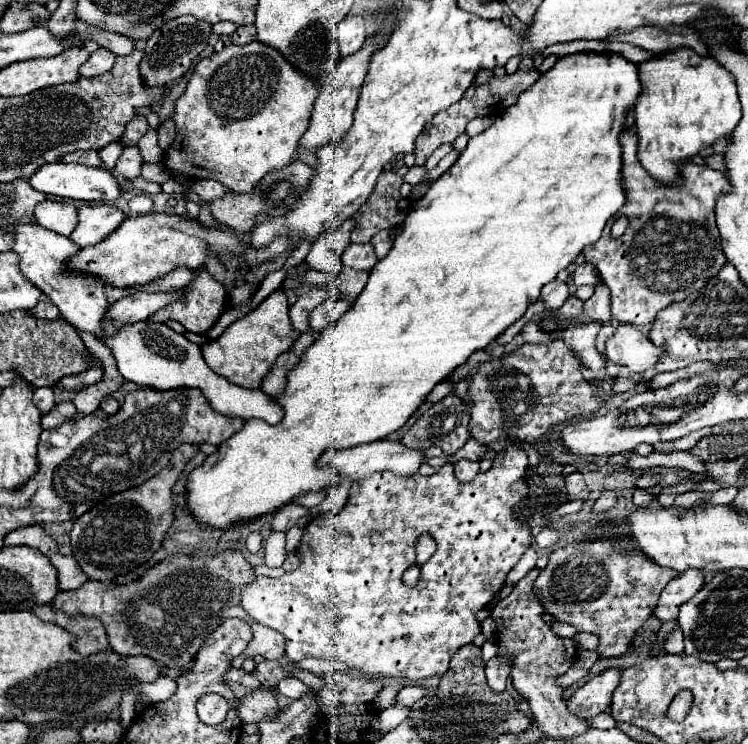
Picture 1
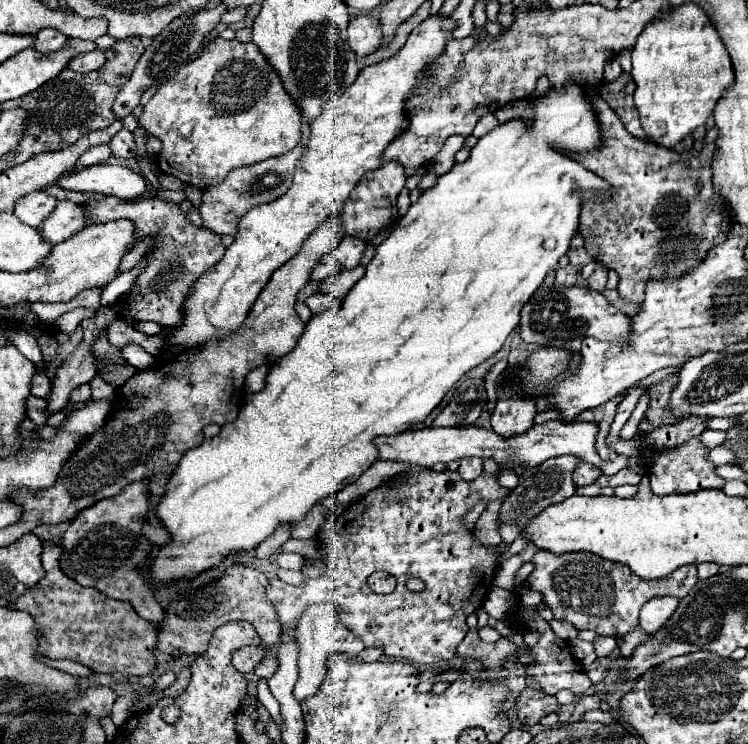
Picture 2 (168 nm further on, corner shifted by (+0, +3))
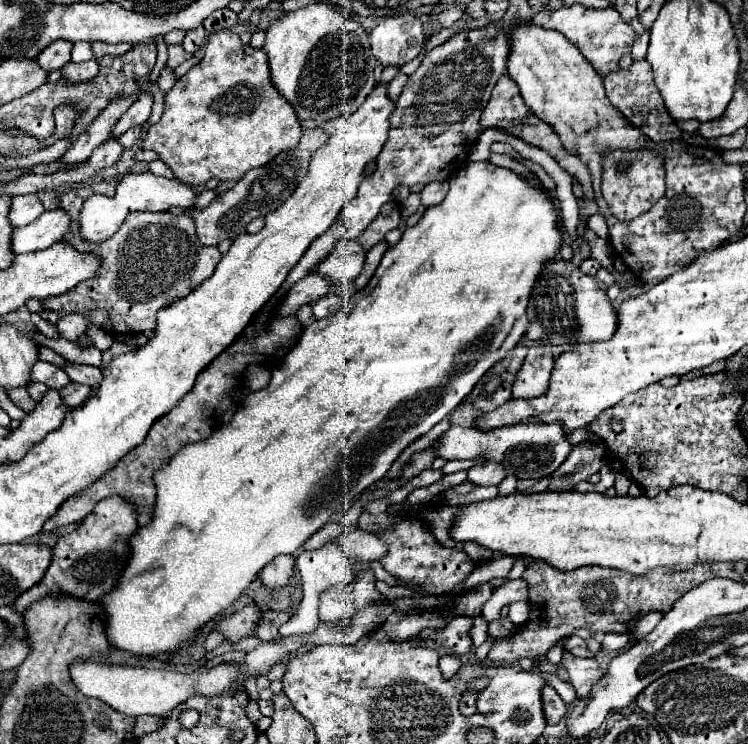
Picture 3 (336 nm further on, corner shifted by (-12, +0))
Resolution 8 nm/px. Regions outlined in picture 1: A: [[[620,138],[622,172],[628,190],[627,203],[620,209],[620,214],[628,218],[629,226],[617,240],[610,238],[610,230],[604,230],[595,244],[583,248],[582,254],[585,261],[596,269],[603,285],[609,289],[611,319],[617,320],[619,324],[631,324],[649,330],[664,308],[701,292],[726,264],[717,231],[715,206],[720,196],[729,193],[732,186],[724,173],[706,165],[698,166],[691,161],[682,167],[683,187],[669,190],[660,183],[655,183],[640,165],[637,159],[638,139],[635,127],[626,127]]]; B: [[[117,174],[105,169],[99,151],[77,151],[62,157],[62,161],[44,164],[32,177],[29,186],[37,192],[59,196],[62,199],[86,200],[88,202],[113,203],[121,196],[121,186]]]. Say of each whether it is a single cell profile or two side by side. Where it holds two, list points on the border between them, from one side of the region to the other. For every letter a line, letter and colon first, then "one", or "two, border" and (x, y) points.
A: one
B: two, border (61, 161), (79, 162), (88, 166), (102, 167)

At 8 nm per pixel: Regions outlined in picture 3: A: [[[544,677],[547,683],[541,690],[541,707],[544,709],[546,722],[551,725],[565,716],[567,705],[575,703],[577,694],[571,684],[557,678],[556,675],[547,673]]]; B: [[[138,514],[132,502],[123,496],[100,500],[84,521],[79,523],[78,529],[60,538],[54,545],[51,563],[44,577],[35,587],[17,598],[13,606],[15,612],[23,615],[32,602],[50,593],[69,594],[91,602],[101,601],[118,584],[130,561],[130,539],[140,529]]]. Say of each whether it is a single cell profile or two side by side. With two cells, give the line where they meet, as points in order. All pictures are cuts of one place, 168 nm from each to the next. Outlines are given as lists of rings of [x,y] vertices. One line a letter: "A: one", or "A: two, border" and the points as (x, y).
A: two, border (547, 684), (557, 691), (559, 697), (566, 705)
B: one

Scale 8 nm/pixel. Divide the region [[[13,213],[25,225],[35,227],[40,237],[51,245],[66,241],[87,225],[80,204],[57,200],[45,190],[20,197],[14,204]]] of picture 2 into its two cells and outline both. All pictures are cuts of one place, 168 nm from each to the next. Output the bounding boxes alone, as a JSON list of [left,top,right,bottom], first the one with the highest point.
[[13,190,58,228],[36,200,86,245]]

